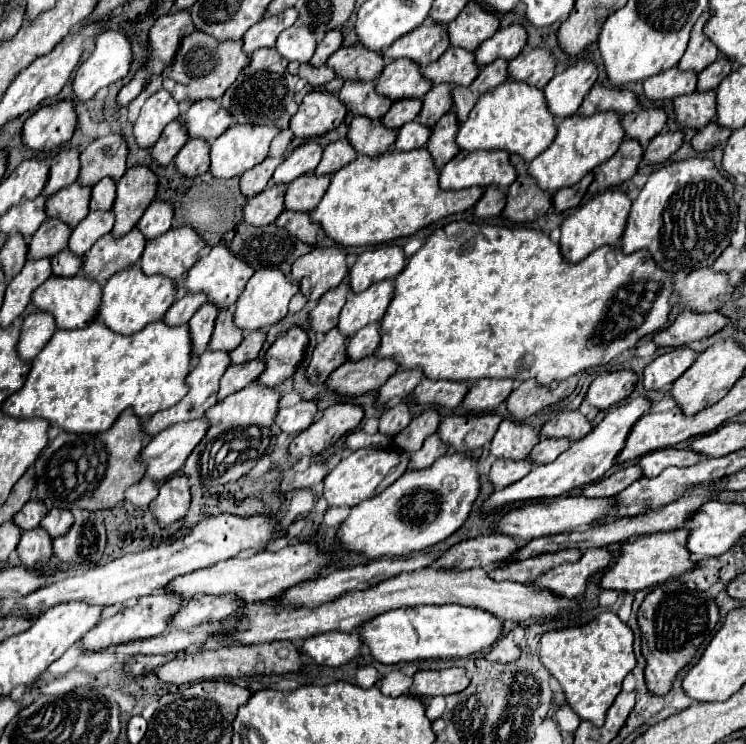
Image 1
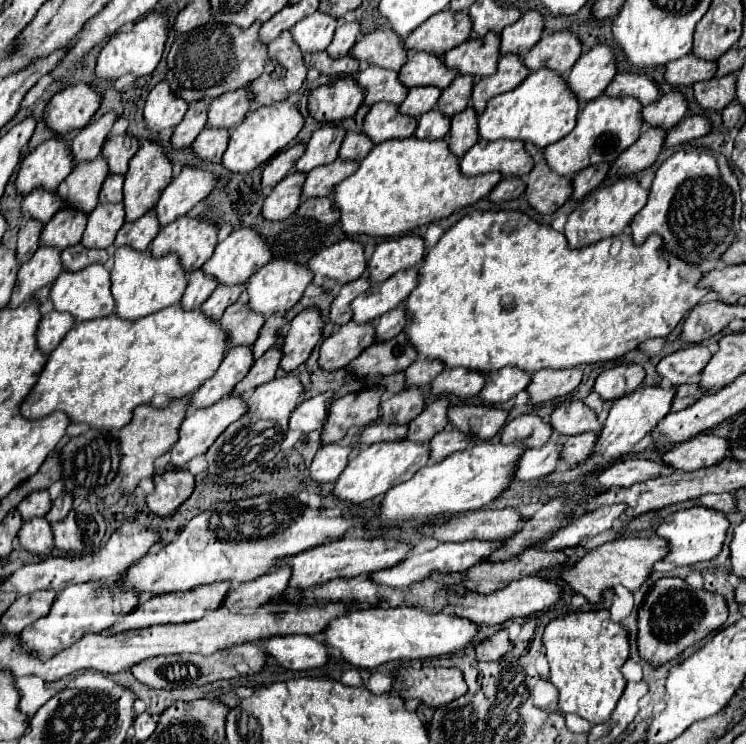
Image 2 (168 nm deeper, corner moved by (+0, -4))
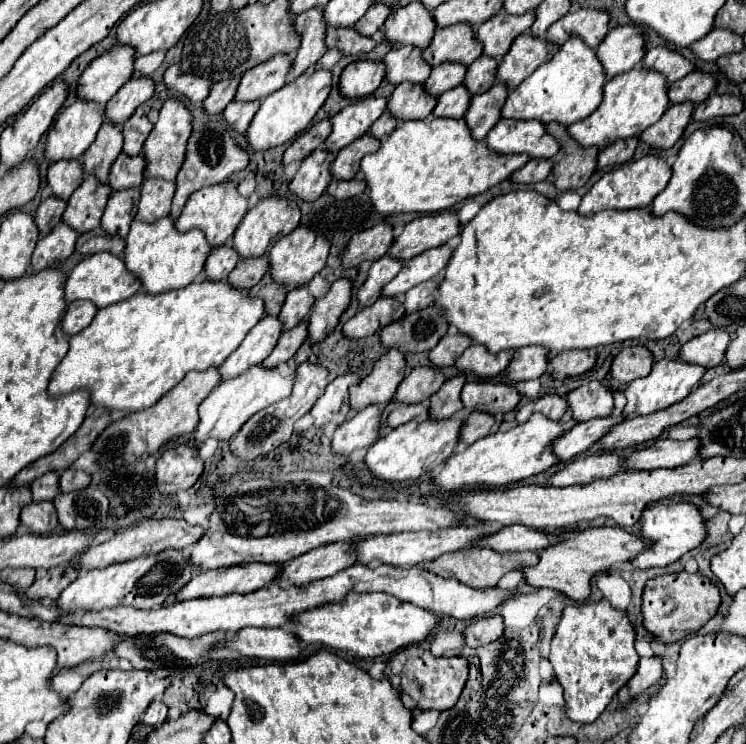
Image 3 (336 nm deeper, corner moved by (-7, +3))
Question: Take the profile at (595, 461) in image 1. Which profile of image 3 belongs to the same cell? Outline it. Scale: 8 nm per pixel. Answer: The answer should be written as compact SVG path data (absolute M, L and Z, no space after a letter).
M673 359L657 361L647 377L641 377L641 379L629 383L629 387L625 389L625 397L627 397L625 417L649 415L649 413L655 413L659 409L665 409L665 407L685 399L691 393L691 389L701 381L703 373L705 373L705 367L689 365L685 361L679 361L679 359L675 359L675 361Z

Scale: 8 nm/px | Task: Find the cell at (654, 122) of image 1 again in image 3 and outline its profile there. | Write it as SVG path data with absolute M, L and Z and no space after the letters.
M693 71L685 75L683 79L677 79L675 83L669 85L669 99L671 103L701 103L707 99L713 89L717 87L717 75L715 73L705 73L705 71Z

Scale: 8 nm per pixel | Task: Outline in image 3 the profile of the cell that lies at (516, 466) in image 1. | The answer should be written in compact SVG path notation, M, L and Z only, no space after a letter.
M619 415L615 417L597 417L597 419L589 419L585 423L577 423L571 431L567 431L563 437L559 437L551 447L553 451L559 455L561 461L569 461L573 457L577 457L579 453L585 453L593 447L593 443L597 439L601 439L605 435L605 431L609 431L611 425L621 423L625 417Z

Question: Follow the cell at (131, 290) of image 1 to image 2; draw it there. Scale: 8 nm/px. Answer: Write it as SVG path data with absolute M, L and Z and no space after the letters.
M122 246L114 252L114 268L112 268L112 296L116 302L114 314L122 320L138 320L168 306L180 302L186 290L184 270L174 254L166 254L164 258L152 258L150 252L136 252L130 246Z

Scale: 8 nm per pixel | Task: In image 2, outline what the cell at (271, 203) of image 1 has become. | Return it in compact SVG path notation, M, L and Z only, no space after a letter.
M290 172L282 182L278 182L262 204L262 216L266 220L286 220L296 212L300 204L300 188L304 184L304 174Z

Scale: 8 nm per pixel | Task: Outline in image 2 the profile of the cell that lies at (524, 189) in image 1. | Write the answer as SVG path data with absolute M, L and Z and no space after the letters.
M524 142L524 150L532 156L534 168L526 178L526 198L534 212L548 216L556 212L572 194L572 182L568 178L562 178L546 166L542 158L542 150L534 150L528 142Z

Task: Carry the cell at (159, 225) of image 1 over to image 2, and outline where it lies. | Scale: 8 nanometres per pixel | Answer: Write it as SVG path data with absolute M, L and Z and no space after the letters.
M184 166L180 176L168 184L162 192L154 212L160 226L168 226L176 218L184 216L200 200L204 200L216 184L216 176L194 166Z

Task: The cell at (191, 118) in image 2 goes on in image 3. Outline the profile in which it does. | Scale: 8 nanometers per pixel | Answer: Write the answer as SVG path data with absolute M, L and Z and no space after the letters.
M231 77L231 79L225 79L225 81L219 81L213 85L209 97L203 101L203 107L209 115L215 115L215 113L221 113L229 101L235 99L235 93L237 93L237 87L239 87L239 77Z

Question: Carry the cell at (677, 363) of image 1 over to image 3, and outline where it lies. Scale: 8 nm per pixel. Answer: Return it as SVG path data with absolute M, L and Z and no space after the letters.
M711 329L699 337L687 341L681 349L681 359L687 363L717 367L723 361L725 349L729 345L729 333L725 329Z

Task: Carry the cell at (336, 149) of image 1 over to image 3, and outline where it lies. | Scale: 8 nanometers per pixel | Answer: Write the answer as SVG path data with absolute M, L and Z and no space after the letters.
M385 111L375 123L373 123L373 127L371 127L371 135L373 137L377 137L377 139L385 139L387 135L391 135L395 129L397 129L397 125L399 125L399 121L395 119L395 117L391 117L391 113L389 111Z

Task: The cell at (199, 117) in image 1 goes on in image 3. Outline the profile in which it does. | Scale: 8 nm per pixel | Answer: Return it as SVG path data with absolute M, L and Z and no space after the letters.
M277 55L273 59L267 59L265 63L249 69L241 79L235 99L237 101L265 99L269 93L273 93L285 85L291 65L293 65L291 55Z

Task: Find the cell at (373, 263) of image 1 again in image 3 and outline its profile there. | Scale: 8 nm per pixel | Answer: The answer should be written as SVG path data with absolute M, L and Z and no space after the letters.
M441 211L423 215L405 225L403 233L395 239L389 255L397 259L411 259L431 247L439 247L461 233L461 221L455 211Z

